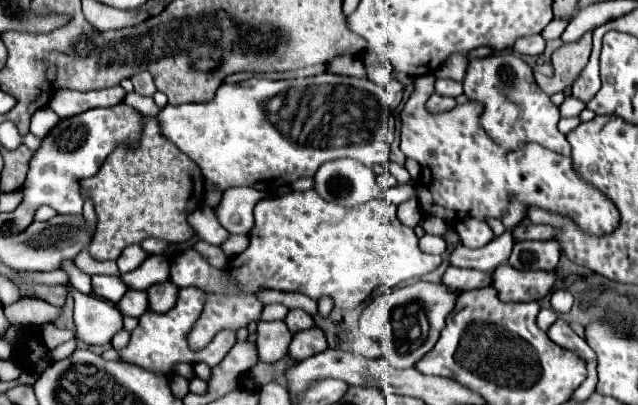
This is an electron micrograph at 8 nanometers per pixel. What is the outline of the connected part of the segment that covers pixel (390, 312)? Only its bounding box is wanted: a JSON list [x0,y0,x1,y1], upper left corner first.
[359,282,459,368]

